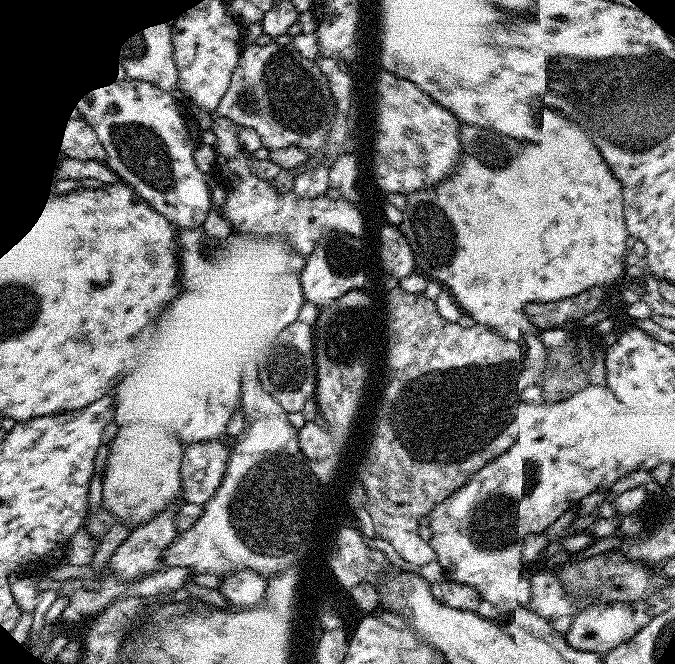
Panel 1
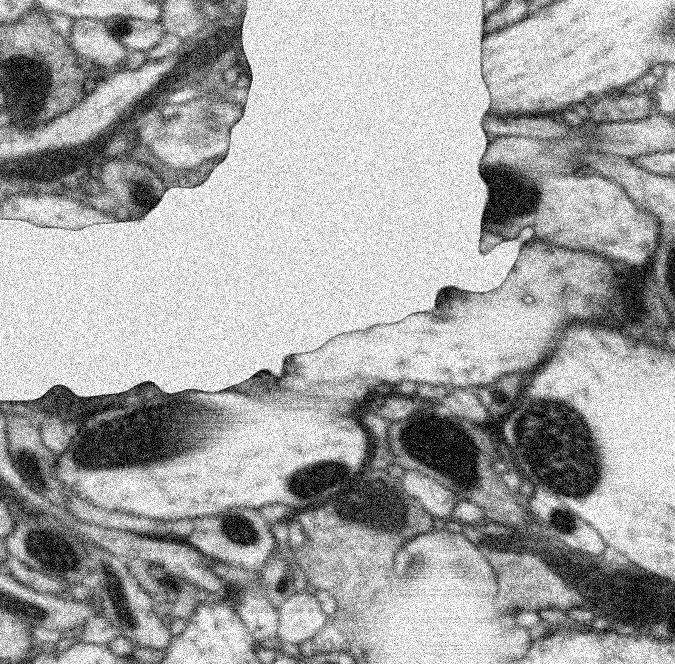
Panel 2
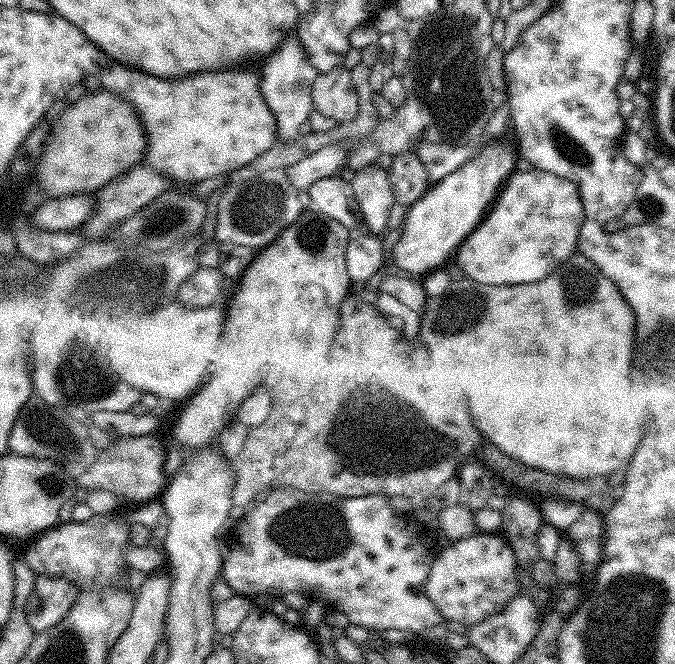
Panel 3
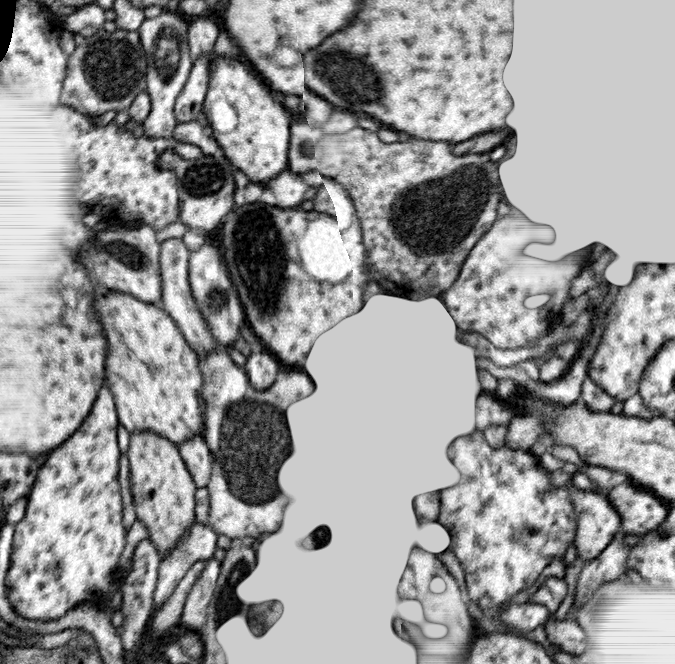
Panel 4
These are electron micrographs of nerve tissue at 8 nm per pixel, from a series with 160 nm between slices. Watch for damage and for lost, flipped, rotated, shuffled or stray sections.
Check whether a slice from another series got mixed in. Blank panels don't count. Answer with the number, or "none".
2

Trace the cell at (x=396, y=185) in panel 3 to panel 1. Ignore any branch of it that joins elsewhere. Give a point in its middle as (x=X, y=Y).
(x=348, y=176)

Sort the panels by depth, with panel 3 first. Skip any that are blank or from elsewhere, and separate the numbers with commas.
3, 1, 4

